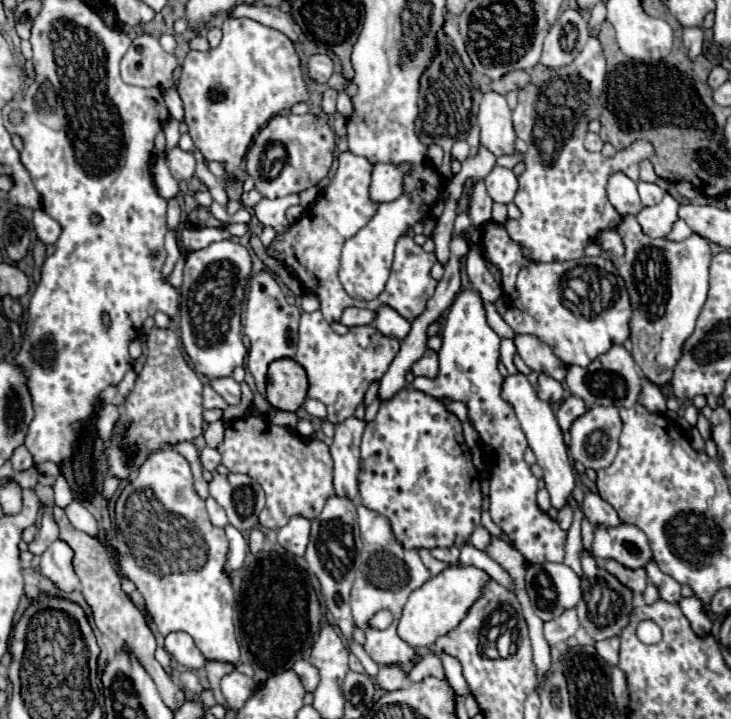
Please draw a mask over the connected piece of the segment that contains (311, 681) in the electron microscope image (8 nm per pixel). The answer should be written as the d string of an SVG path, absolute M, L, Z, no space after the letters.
M298 661L298 663L294 663L292 669L300 675L302 685L306 687L306 691L314 691L316 689L316 685L320 681L320 673L310 661Z

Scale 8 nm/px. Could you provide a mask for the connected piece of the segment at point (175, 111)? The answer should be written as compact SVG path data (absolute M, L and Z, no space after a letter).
M170 89L164 93L164 100L171 117L178 121L184 120L184 107L180 96L175 89Z

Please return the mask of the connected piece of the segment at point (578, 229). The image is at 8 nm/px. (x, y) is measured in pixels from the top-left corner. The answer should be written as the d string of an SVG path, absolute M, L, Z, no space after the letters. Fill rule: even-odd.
M598 39L588 41L584 51L574 59L574 63L558 69L548 67L534 67L530 71L530 83L518 93L518 107L512 111L512 121L518 139L528 143L528 151L524 155L526 171L518 177L518 193L514 197L514 205L522 211L520 219L508 219L506 229L510 237L524 247L524 255L532 261L570 261L580 259L584 255L586 243L594 241L596 235L604 229L614 229L622 217L614 211L610 201L606 199L606 183L608 177L614 173L624 173L632 181L638 181L638 165L644 159L654 155L654 147L638 139L626 149L618 151L613 157L604 157L598 153L590 153L584 149L582 141L588 133L588 123L598 119L602 105L600 95L604 91L604 77L606 77L606 59Z

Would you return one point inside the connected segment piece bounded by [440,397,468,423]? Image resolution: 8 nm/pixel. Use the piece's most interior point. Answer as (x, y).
(457, 408)

